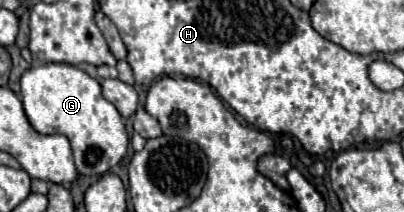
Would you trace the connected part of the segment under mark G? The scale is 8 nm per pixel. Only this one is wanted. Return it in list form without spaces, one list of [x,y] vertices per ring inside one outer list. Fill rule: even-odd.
[[[44,64],[26,70],[22,76],[22,104],[36,132],[68,136],[78,174],[102,176],[124,158],[128,134],[122,116],[116,106],[102,96],[98,80],[80,68],[70,64]]]

